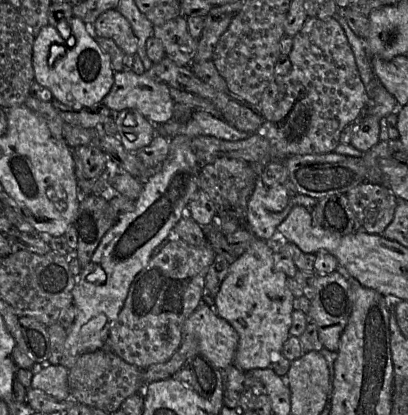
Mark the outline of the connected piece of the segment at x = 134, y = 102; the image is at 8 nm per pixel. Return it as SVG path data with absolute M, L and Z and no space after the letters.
M115 72L113 87L101 103L112 112L136 110L155 126L175 117L175 102L169 86L152 73Z

